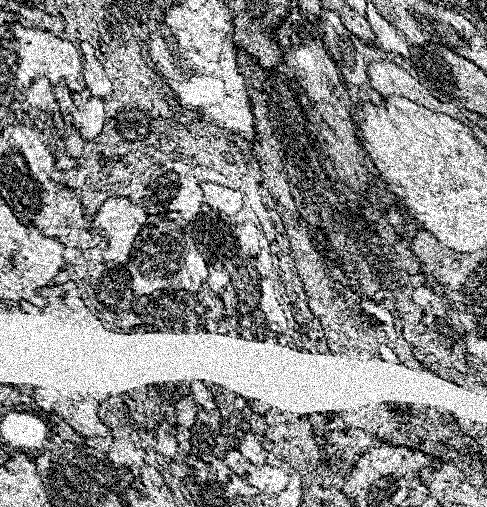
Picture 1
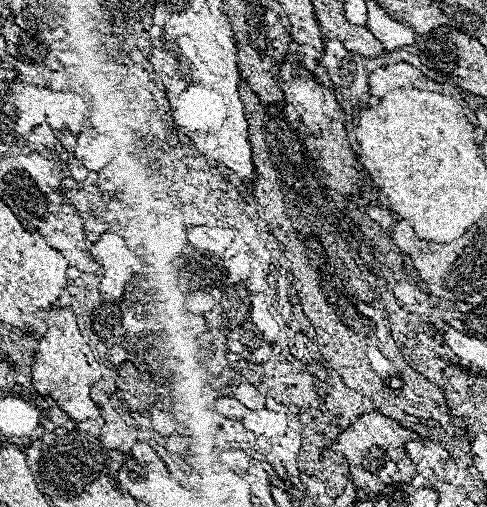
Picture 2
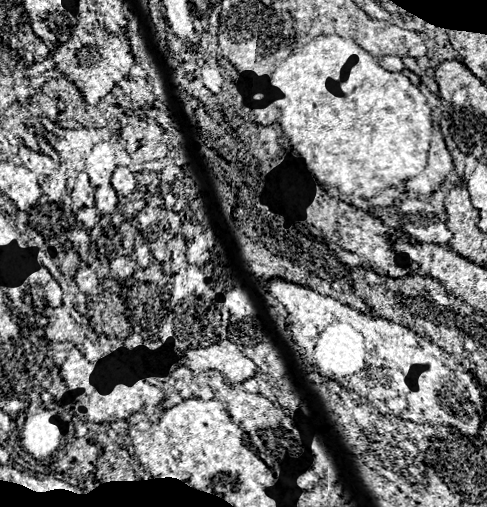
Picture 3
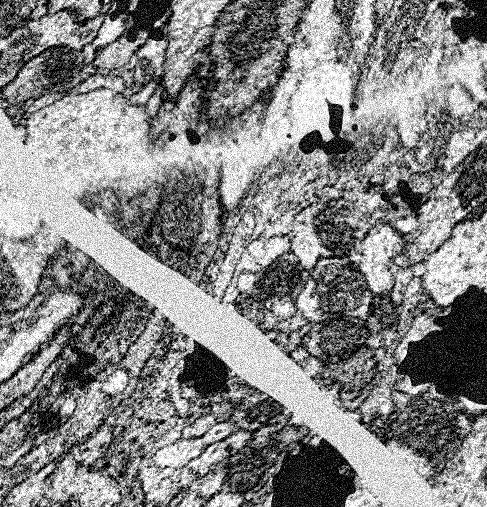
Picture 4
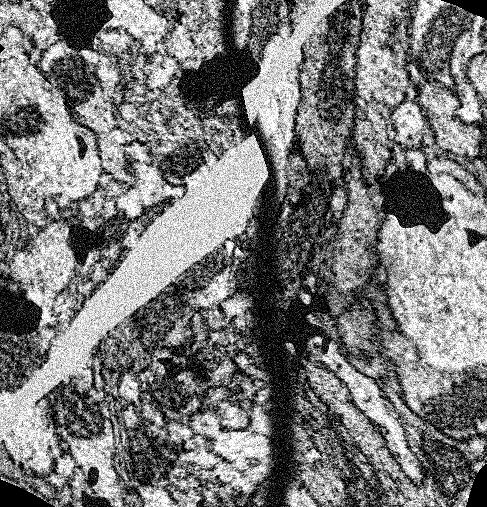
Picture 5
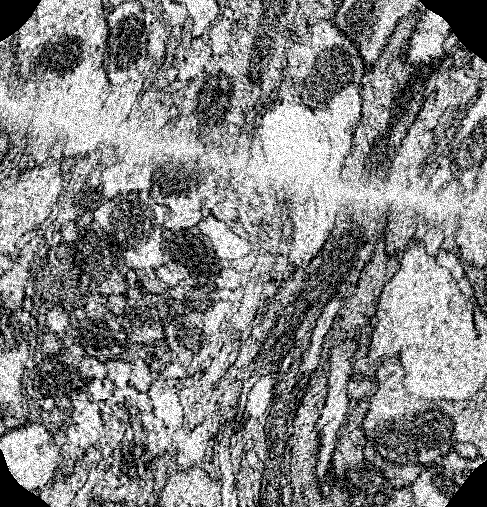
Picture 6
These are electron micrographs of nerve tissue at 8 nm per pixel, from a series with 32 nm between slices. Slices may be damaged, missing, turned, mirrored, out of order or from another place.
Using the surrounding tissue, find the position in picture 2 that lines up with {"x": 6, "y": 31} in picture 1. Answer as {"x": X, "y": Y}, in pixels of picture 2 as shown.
{"x": 5, "y": 87}

